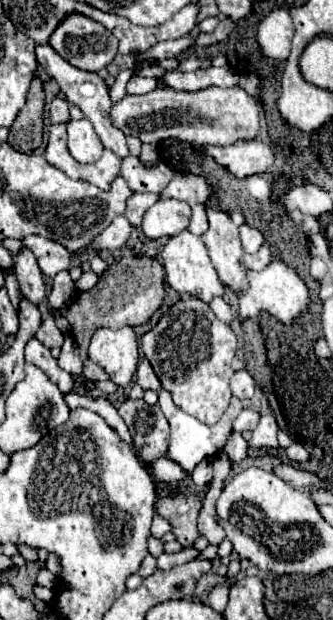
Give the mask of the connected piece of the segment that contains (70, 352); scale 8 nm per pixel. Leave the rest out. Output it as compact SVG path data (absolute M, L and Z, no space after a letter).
M66 337L64 339L64 345L62 345L62 353L58 357L58 365L68 371L70 375L80 375L82 373L82 359L80 359L80 351L78 351L78 345L74 343L72 337Z

